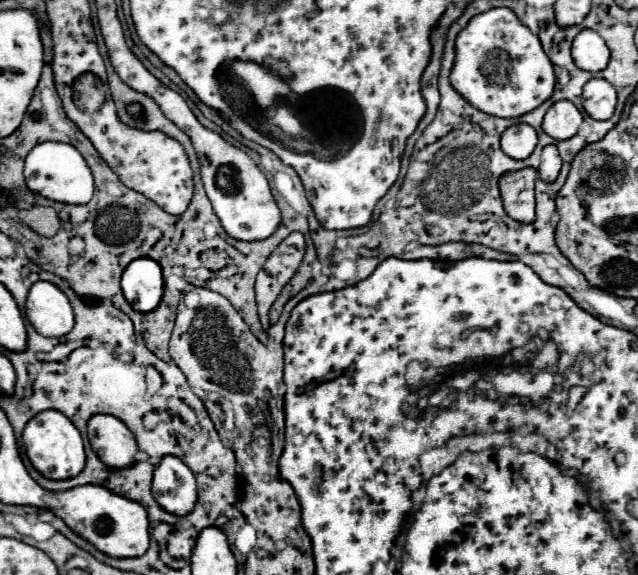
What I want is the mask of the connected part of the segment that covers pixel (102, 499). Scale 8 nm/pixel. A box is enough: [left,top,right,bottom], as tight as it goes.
[42,485,150,557]

